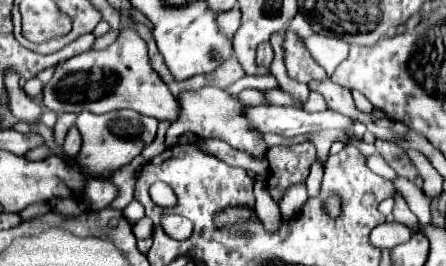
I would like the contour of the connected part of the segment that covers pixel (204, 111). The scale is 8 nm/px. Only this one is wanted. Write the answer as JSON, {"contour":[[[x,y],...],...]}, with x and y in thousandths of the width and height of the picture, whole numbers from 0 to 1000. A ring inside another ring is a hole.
{"contour":[[[462,320],[444,342],[408,342],[399,365],[404,387],[404,447],[395,462],[381,470],[377,500],[372,500],[372,553],[386,553],[386,530],[395,530],[395,515],[404,515],[408,500],[435,500],[453,523],[493,523],[507,530],[511,545],[520,545],[525,560],[552,568],[556,583],[565,583],[570,598],[592,598],[601,545],[592,530],[587,500],[570,500],[552,455],[552,395],[543,395],[525,357],[516,357],[502,335],[484,335],[480,320]]]}

